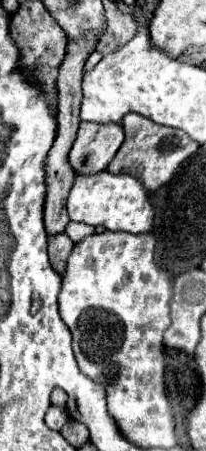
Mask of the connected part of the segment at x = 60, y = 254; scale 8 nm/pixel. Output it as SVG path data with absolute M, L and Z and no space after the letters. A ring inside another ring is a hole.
M56 235L56 239L48 239L50 263L52 263L52 269L58 275L64 275L66 261L68 261L68 257L72 253L72 247L74 247L74 243L66 235Z

